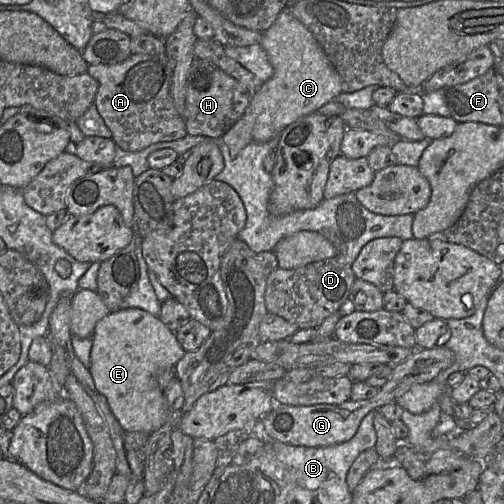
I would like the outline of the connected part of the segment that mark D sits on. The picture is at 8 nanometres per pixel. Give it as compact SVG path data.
M337 255L295 269L277 267L266 282L267 312L295 323L300 329L316 328L341 306L346 306L356 278L352 265L340 260Z

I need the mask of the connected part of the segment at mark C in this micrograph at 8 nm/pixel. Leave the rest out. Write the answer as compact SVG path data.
M287 7L271 27L261 33L260 45L266 52L274 73L251 97L247 109L255 117L252 132L255 142L267 142L280 137L288 125L302 116L316 112L342 92L341 77L333 63L313 34Z

